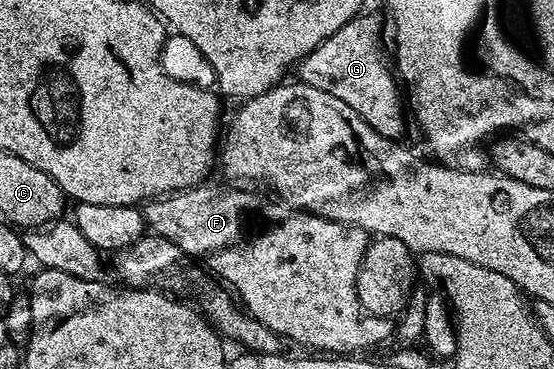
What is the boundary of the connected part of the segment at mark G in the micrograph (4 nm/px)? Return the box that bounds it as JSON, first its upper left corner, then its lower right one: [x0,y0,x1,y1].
[297,16,404,139]

